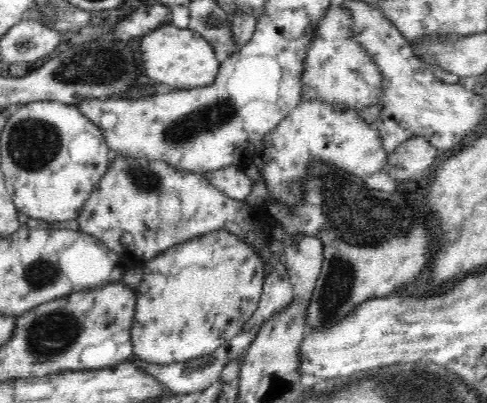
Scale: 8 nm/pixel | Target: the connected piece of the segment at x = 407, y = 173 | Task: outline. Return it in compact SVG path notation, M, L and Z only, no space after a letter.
M421 136L403 141L397 151L387 157L384 171L395 179L407 181L413 177L422 177L424 171L437 161L438 149Z

